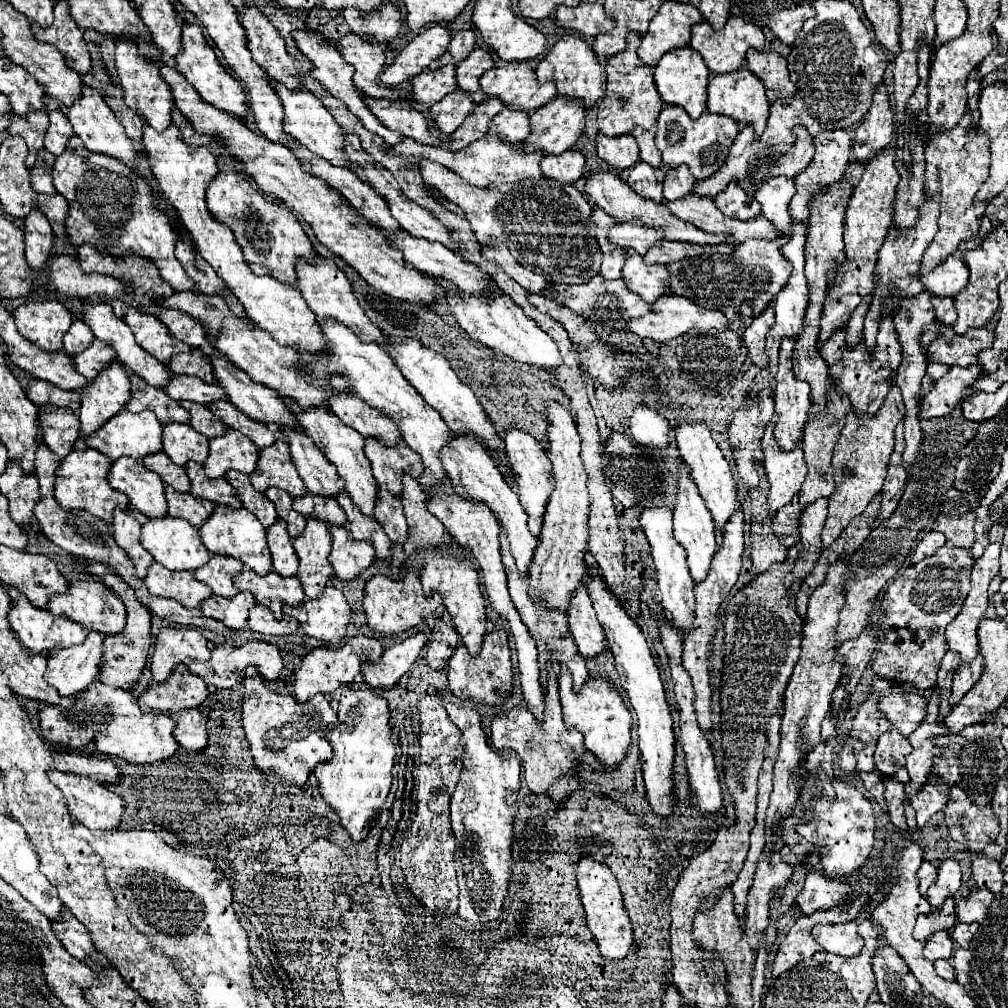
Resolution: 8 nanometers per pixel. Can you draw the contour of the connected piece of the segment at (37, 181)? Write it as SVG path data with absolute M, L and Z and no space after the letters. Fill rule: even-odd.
M39 151L39 159L35 163L35 167L31 167L31 183L33 189L39 193L55 193L53 187L53 177L51 177L51 169L53 169L53 155L49 151Z

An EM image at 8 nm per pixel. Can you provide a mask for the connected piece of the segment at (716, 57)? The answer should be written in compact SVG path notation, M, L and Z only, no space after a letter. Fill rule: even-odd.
M729 15L727 23L723 29L715 31L709 21L701 21L697 23L693 29L691 29L691 47L695 51L701 53L705 65L709 67L709 71L713 73L729 73L729 71L737 71L743 67L743 59L745 59L745 53L747 49L763 49L765 45L765 35L763 35L763 29L759 25L753 25L753 23L747 23L743 21L741 17L735 17L735 15Z

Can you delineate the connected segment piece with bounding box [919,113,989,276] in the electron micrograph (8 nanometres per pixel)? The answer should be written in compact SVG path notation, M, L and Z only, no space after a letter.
M967 113L963 119L947 133L939 135L939 139L933 139L925 147L925 193L931 197L941 191L941 212L939 216L939 233L926 249L920 276L932 271L949 253L953 253L961 241L971 239L979 231L979 219L985 213L987 203L975 203L973 197L979 189L979 185L987 179L989 171L989 147L987 147L987 135L983 135L977 129L969 129L971 121L967 119Z

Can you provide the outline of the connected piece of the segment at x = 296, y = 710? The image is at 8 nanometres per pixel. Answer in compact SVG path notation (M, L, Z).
M259 673L245 675L237 683L237 699L243 703L243 715L237 729L213 729L209 737L219 737L221 747L229 749L229 757L241 757L249 767L263 767L263 785L275 795L295 795L299 789L317 789L311 783L311 771L317 763L331 757L325 739L327 731L337 723L325 695L315 695L305 703L297 703L291 695L271 691Z

